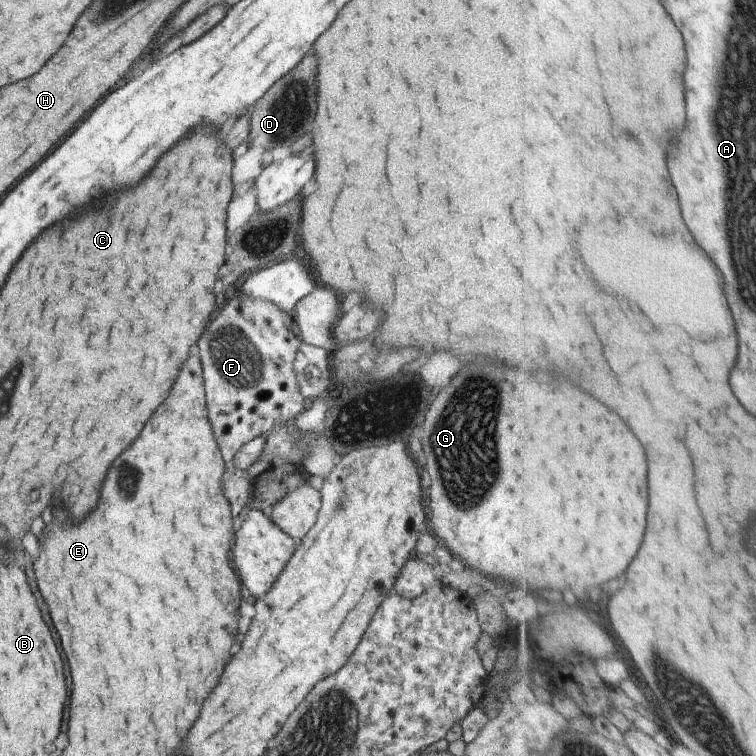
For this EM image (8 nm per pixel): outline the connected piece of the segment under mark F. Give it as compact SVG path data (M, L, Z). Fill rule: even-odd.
M234 294L231 296L225 304L220 308L219 313L215 315L215 317L210 318L205 324L205 330L203 330L203 334L201 334L201 338L199 338L199 342L197 342L198 350L198 359L200 362L200 367L202 368L202 379L204 384L204 397L206 400L206 417L208 418L209 424L212 428L212 433L215 439L215 442L218 444L218 449L220 450L224 468L228 468L232 471L232 477L225 482L225 498L229 503L229 506L233 512L236 512L246 506L246 496L249 494L250 484L247 484L247 475L245 469L238 469L233 464L233 457L235 453L250 440L253 440L255 437L259 435L267 435L269 432L276 427L281 426L281 424L286 424L288 422L291 423L294 416L299 414L303 410L303 399L304 397L300 393L298 388L298 382L296 379L295 371L292 367L292 362L295 356L295 353L298 351L299 345L302 343L302 338L299 334L299 329L297 323L295 322L294 315L292 311L281 310L276 307L276 304L269 302L268 300L261 299L252 299L243 297L239 294Z

